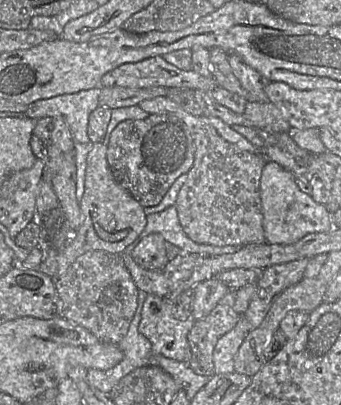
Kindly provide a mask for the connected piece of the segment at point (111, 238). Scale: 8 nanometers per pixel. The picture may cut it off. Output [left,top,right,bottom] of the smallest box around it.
[37,143,147,280]

